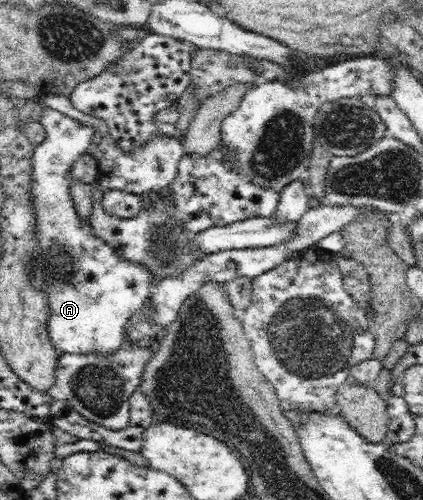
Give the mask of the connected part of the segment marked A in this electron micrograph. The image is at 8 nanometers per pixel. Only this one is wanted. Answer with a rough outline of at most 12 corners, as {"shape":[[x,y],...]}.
{"shape":[[43,107],[37,256],[60,353],[115,354],[155,278],[80,220],[95,129]]}

